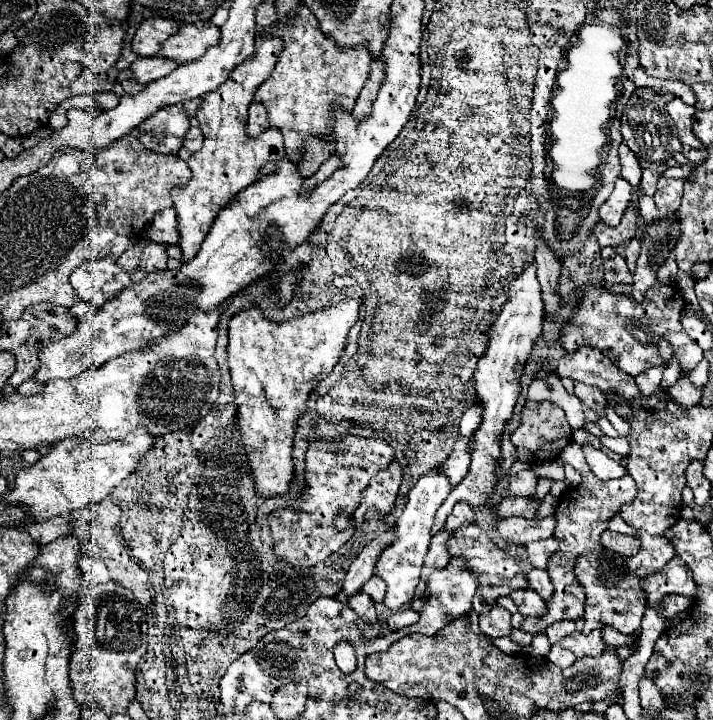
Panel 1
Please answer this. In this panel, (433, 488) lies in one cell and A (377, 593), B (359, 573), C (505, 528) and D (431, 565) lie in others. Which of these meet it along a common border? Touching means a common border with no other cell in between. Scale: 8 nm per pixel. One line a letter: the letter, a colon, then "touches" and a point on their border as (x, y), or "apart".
A: touches (383, 583)
B: touches (382, 550)
C: apart
D: touches (425, 555)

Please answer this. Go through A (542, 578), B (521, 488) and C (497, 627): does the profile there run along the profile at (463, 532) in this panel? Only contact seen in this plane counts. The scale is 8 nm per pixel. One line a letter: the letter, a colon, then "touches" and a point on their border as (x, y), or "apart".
A: touches (527, 581)
B: apart
C: touches (488, 611)

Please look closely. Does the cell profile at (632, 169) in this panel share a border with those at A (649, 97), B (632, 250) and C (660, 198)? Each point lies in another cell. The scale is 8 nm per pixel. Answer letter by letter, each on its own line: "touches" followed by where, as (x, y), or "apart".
A: touches (636, 160)
B: apart
C: apart

